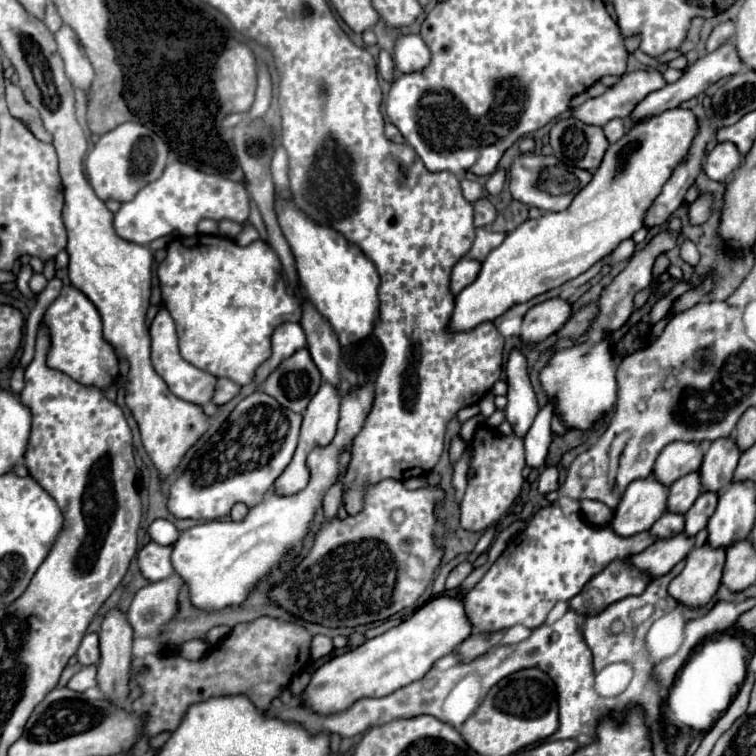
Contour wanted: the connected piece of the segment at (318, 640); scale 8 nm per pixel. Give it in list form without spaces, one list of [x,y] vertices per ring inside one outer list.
[[[315,635],[313,641],[311,641],[311,657],[313,659],[319,659],[319,657],[325,657],[333,651],[333,643],[329,637],[325,635]]]

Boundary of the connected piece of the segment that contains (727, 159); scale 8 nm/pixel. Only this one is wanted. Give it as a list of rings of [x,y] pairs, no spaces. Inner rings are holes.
[[[719,143],[705,159],[705,173],[713,181],[725,181],[741,165],[741,153],[735,143]]]

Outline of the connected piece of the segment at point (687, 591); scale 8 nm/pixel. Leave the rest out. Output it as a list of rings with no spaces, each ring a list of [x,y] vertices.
[[[703,545],[693,549],[685,561],[683,571],[669,585],[669,595],[689,609],[705,607],[721,585],[725,549]]]

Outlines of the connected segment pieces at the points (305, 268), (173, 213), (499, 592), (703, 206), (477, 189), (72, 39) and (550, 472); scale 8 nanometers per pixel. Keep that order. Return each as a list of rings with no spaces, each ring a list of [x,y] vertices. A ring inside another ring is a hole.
[[[291,201],[277,203],[281,231],[295,255],[297,273],[309,303],[329,321],[341,345],[357,343],[373,333],[379,321],[379,273],[357,245],[351,245],[335,229],[315,225]]]
[[[179,161],[167,165],[163,177],[145,185],[133,201],[123,203],[115,213],[115,231],[119,237],[147,245],[153,239],[167,237],[177,231],[179,235],[191,235],[201,219],[231,219],[235,223],[245,223],[249,217],[249,193],[243,183],[233,183],[223,175],[205,175],[203,171],[183,165]]]
[[[547,505],[533,515],[525,531],[515,539],[515,547],[509,545],[503,551],[503,555],[491,565],[485,577],[469,593],[463,595],[461,601],[465,605],[467,619],[473,625],[473,631],[479,631],[479,633],[495,633],[495,631],[511,629],[513,625],[537,629],[539,625],[543,625],[547,613],[555,607],[557,601],[573,599],[583,589],[583,585],[591,577],[601,573],[611,561],[635,555],[641,549],[647,549],[647,545],[651,545],[653,541],[655,539],[649,535],[649,531],[643,531],[635,537],[625,539],[625,537],[615,535],[615,531],[609,525],[593,527],[581,513],[565,515],[559,505]]]
[[[705,193],[689,207],[689,217],[691,217],[693,225],[701,225],[707,221],[707,217],[711,213],[711,201],[713,201],[711,193]]]
[[[463,179],[461,181],[461,191],[463,191],[463,197],[467,201],[477,201],[479,197],[483,197],[483,187],[477,183],[477,181],[469,181],[469,179]]]
[[[63,25],[59,33],[55,33],[55,41],[71,85],[75,89],[81,89],[87,97],[93,83],[93,69],[91,69],[91,63],[87,61],[87,55],[83,53],[83,47],[79,45],[79,39],[75,37],[75,31]]]
[[[557,465],[545,467],[543,473],[539,475],[539,493],[545,495],[549,491],[557,491],[557,487],[559,487],[559,469],[557,469]]]

